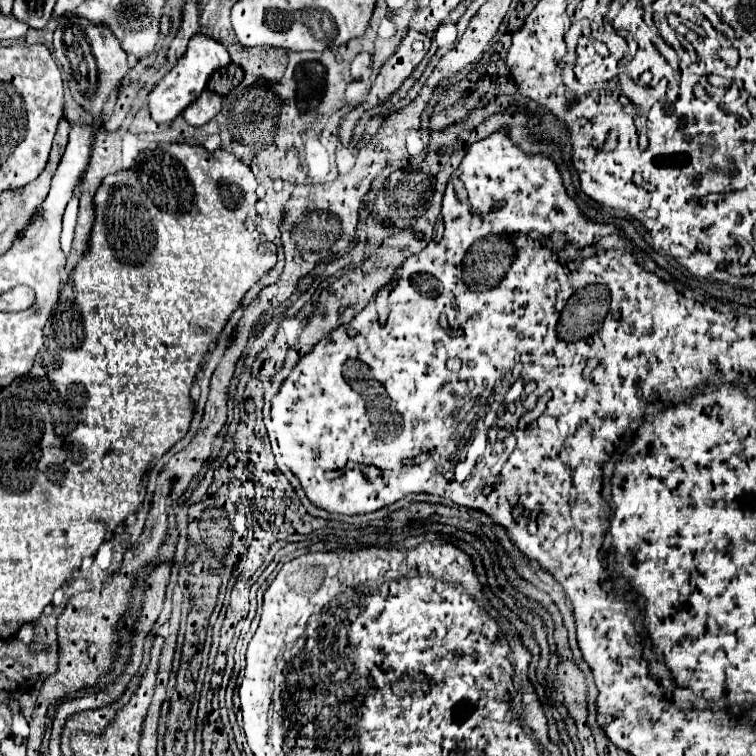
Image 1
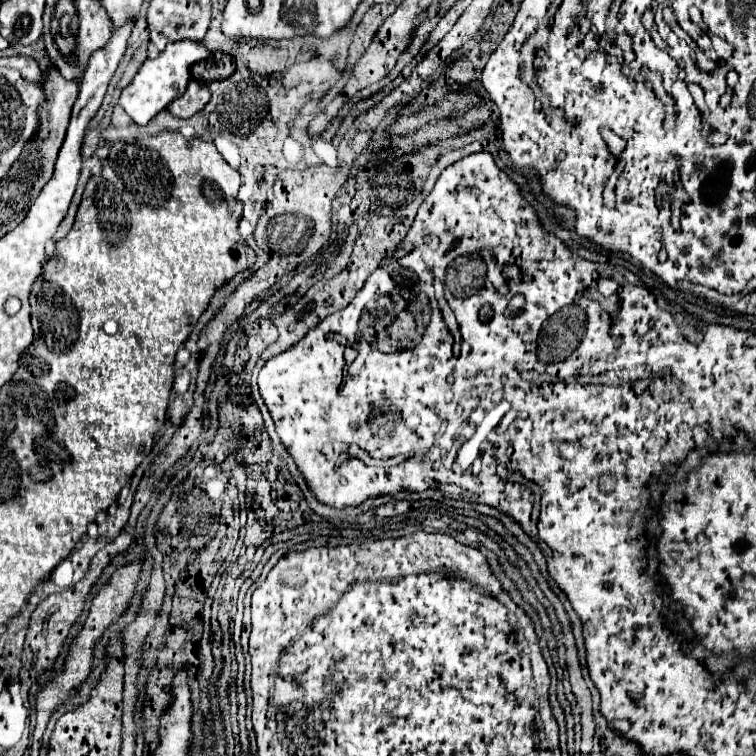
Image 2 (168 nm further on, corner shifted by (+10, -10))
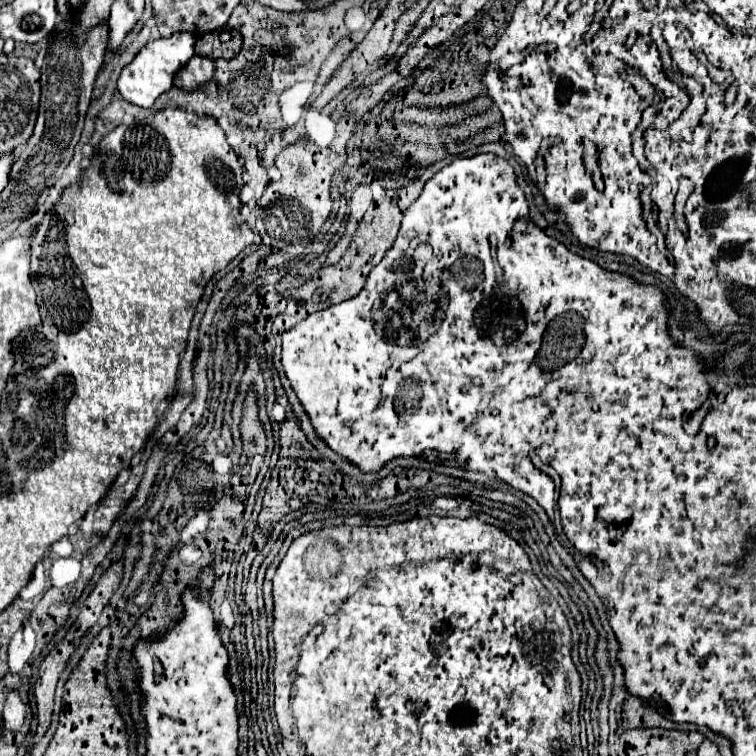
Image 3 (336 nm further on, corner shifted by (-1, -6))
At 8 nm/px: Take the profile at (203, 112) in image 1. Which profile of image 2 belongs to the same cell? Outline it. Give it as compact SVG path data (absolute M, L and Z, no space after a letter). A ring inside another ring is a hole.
M192 78L192 82L188 82L188 90L176 98L176 102L168 104L168 110L178 116L178 118L190 118L196 112L200 112L210 100L210 90L206 86L206 82L198 82Z

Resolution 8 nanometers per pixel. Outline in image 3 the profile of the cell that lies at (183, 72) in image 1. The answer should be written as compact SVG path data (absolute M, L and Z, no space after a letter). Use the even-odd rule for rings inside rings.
M173 34L171 38L151 40L133 58L133 62L123 68L119 82L117 82L121 96L139 108L151 108L163 92L173 88L173 80L175 80L177 72L183 70L189 64L189 60L195 56L193 48L195 48L195 36L193 34Z

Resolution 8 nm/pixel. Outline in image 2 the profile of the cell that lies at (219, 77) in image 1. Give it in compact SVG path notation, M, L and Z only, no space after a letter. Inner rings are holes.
M220 50L212 52L206 60L192 64L192 78L206 82L206 84L210 84L214 80L230 78L232 72L234 72L234 58Z

